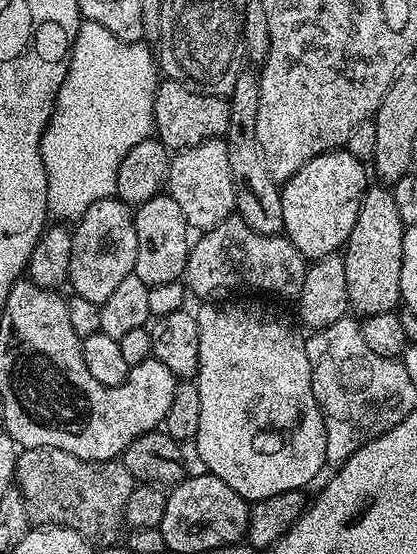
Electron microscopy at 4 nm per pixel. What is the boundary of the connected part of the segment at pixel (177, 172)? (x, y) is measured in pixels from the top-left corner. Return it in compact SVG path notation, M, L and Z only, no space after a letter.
M225 138L209 139L200 145L174 151L170 156L165 190L172 201L180 205L180 213L184 213L187 228L195 232L212 229L220 225L220 221L235 214L232 168L228 165L228 145Z

